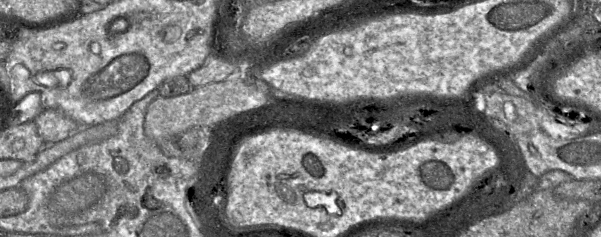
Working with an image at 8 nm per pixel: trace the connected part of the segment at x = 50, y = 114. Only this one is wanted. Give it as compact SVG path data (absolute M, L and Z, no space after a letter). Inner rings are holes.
M43 109L33 121L44 144L60 142L80 128L76 121L56 109Z

